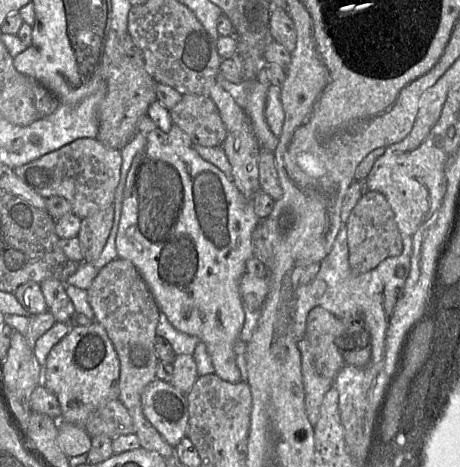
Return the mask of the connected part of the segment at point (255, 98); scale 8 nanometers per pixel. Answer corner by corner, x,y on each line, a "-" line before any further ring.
220,74
217,76
217,82
245,110
260,149
275,152
279,137
271,131
265,117
267,90
272,84
259,80
242,80
239,83
232,83
222,78

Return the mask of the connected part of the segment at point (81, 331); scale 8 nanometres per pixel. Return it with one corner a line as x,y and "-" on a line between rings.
97,322
90,326
76,325
49,352
44,366
44,386
58,399
61,419
84,427
89,416
100,406
119,397
120,361
105,329

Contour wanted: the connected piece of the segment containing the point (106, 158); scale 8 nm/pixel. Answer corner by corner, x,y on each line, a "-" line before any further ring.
81,138
13,170
24,184
40,196
60,196
68,200
72,213
84,219
113,205
121,164
119,150
105,147
95,138

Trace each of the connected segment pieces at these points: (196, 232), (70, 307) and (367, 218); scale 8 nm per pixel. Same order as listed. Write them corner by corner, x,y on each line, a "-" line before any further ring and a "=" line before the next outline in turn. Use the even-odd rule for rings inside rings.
174,124
169,132
163,132
157,127
146,134
146,144
133,158
126,178
120,223
116,236
116,250
118,258
129,260
136,267
152,293
160,312
166,315
169,322
177,330
195,336
200,342
205,344
214,367
214,374
226,382
237,383
241,380
241,376
236,364
234,345
239,340
245,320
245,312
243,309
243,300
239,292
239,284
242,276
247,272
247,260
254,256
252,233
261,219
255,212
253,201
247,199
237,189
231,177
227,176
214,164
203,159
195,151
193,145
194,144
189,137
=
47,279
39,284
47,308
54,316
56,322
72,322
76,313
73,302
66,293
65,283
61,283
58,280
=
365,190
346,222
349,248
349,265
355,273
376,268
385,259
401,253
403,244
394,215
384,196

